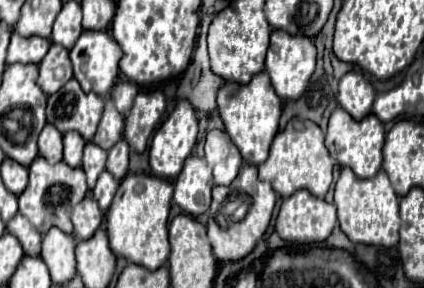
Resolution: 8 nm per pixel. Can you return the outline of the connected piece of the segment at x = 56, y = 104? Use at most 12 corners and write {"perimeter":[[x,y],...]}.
{"perimeter":[[71,79],[47,101],[61,133],[93,139],[105,99]]}

